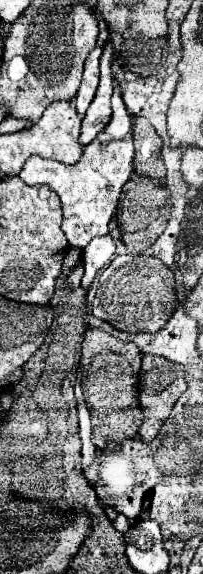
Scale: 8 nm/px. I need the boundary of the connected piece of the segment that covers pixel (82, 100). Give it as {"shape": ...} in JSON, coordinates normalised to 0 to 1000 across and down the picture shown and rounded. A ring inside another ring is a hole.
{"shape":[[[483,77],[483,80],[443,91],[443,98],[433,98],[433,105],[424,105],[424,111],[414,111],[414,136],[404,136],[394,157],[384,157],[374,174],[365,174],[384,202],[414,202],[424,188],[443,185],[443,178],[453,178],[453,171],[463,171],[463,164],[473,164],[473,153],[483,153],[483,108],[493,108],[493,94],[502,94],[502,77]]]}

